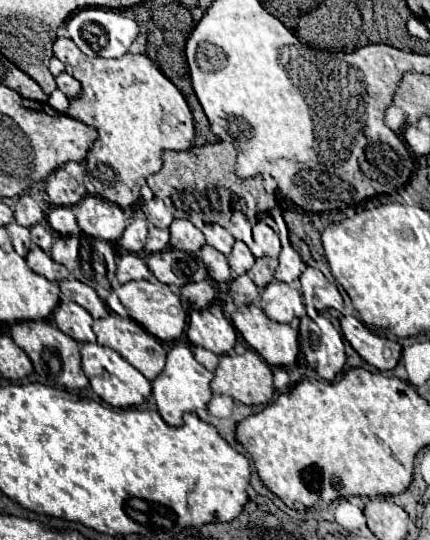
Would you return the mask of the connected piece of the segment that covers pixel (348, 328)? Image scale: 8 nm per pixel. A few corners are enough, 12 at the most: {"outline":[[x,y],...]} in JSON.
{"outline":[[342,316],[344,338],[370,366],[392,370],[398,342],[372,334]]}

